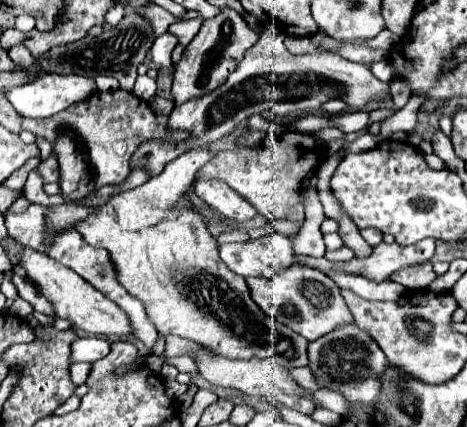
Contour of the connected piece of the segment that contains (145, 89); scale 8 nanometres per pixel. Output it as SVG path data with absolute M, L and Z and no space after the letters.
M139 75L137 77L137 81L135 81L135 87L133 87L133 93L137 95L137 97L141 97L143 101L149 101L153 95L155 95L155 81L151 79L151 77L147 77L147 75Z

